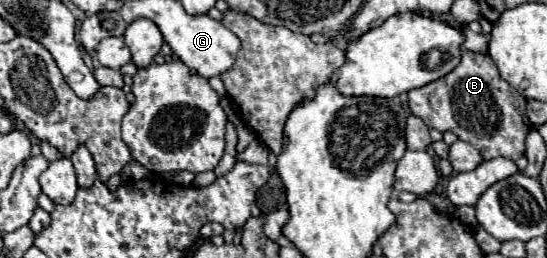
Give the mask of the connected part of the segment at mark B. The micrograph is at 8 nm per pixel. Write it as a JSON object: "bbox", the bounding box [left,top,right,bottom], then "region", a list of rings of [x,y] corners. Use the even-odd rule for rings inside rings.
{"bbox":[409,51,531,161],"region":[[[463,51],[461,63],[445,77],[409,91],[409,109],[421,117],[429,129],[451,131],[461,141],[479,149],[485,159],[507,157],[517,161],[525,155],[525,137],[531,129],[527,121],[527,101],[499,77],[497,65],[485,53]]]}

